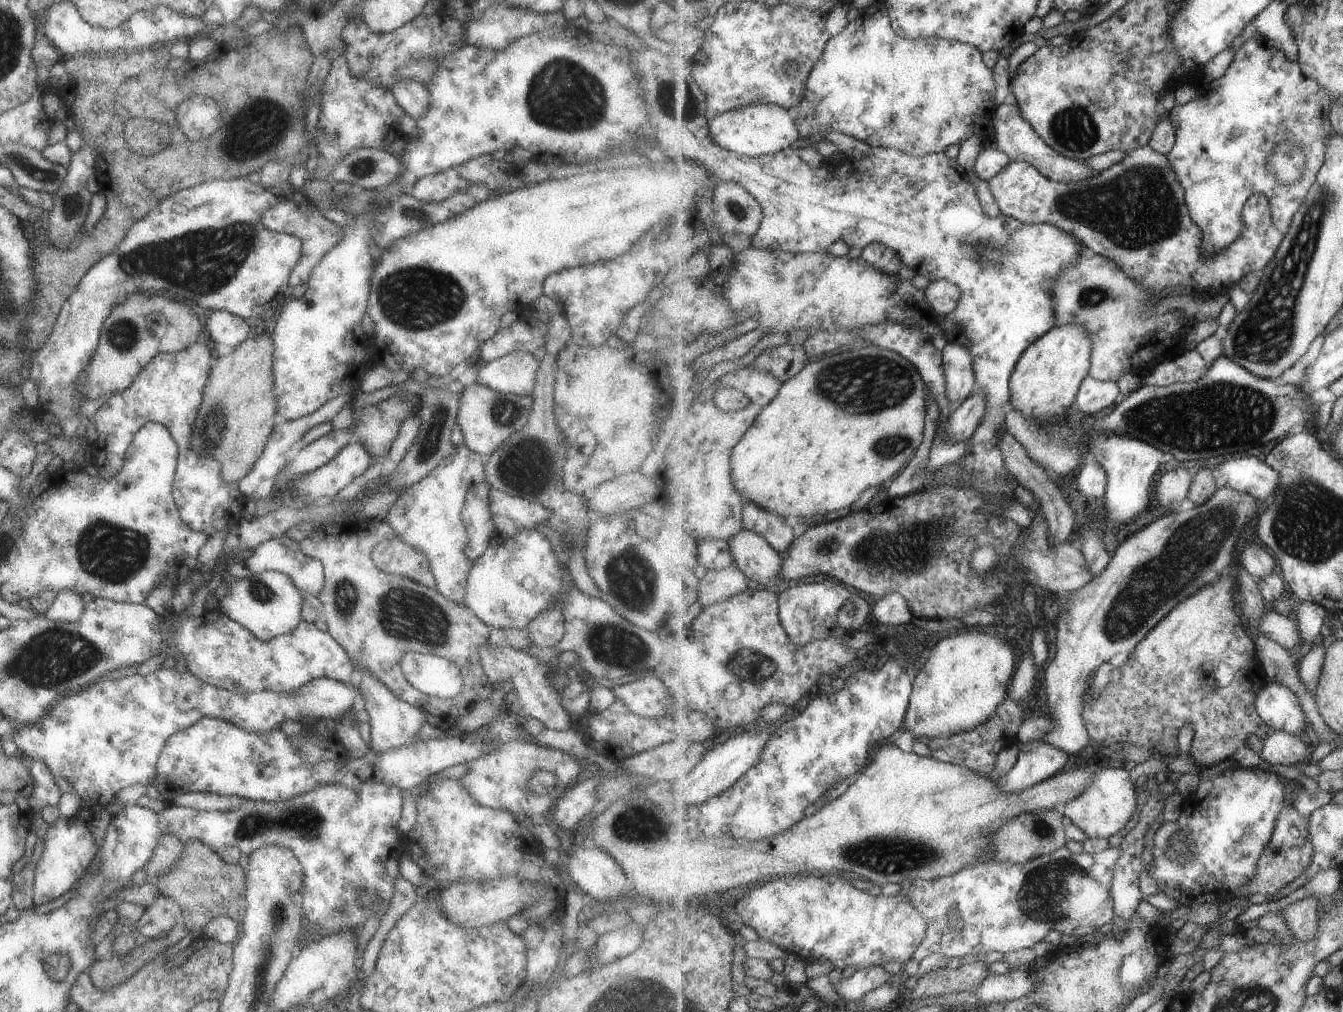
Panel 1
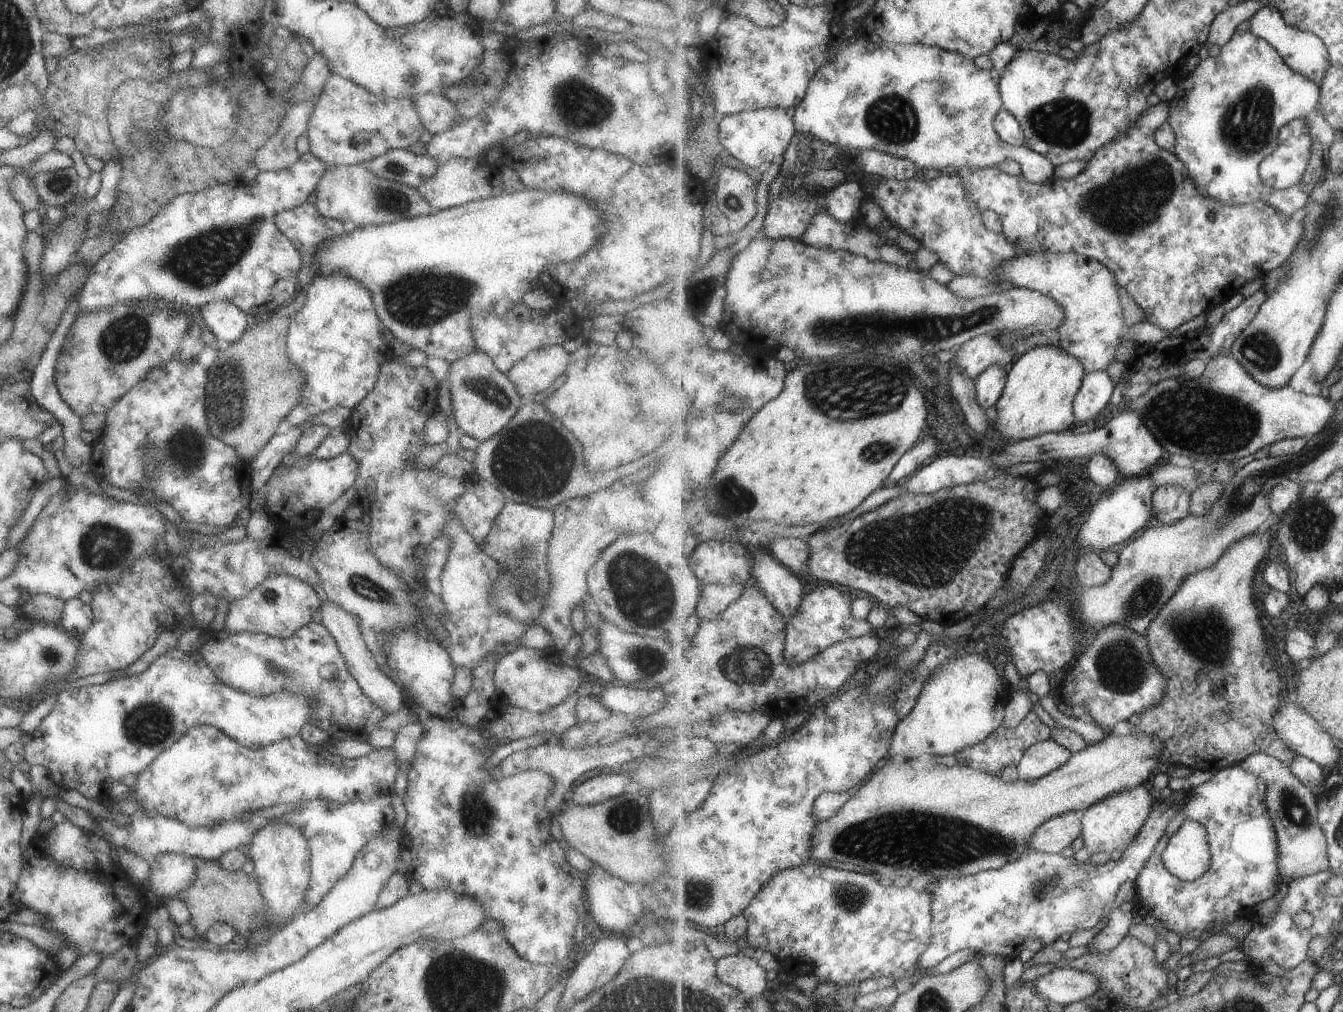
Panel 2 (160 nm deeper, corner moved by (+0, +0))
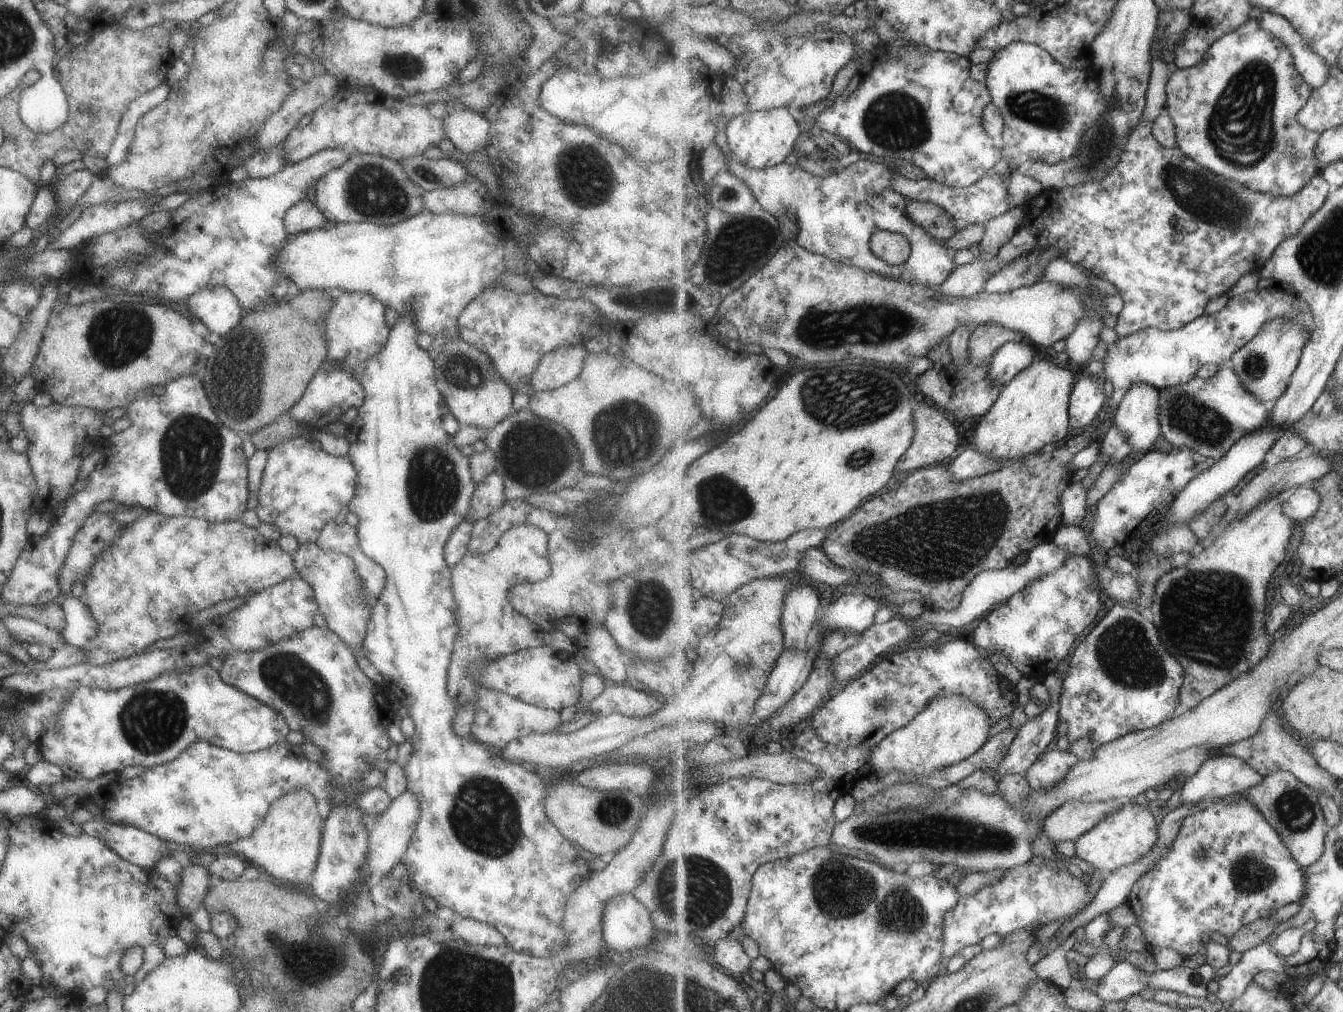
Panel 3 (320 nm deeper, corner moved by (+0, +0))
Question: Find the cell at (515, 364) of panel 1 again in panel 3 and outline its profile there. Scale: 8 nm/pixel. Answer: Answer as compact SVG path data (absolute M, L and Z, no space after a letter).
M583 344L560 346L545 353L530 374L534 391L550 391L571 382L583 366L588 352Z

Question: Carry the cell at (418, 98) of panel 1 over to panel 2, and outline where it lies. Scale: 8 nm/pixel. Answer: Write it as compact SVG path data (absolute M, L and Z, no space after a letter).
M425 93L411 97L424 130L432 135L447 130L458 120L454 104L441 95Z

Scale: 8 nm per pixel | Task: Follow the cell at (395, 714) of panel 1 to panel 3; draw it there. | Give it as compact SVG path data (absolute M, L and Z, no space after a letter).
M311 541L298 545L291 560L296 571L295 576L301 577L311 588L318 612L325 619L325 626L334 632L342 640L345 648L355 656L366 635L370 608L362 605L360 580L354 571L354 562L344 554L322 551L315 542Z

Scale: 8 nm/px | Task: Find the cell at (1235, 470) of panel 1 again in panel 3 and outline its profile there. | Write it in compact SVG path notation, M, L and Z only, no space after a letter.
M1296 487L1294 490L1285 492L1282 497L1284 498L1285 514L1298 524L1312 519L1322 503L1321 495L1315 488Z

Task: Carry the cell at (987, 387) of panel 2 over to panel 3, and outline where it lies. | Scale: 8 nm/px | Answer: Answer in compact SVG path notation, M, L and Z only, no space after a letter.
M1029 341L1004 344L992 358L990 377L1005 386L1042 354L1043 352Z

